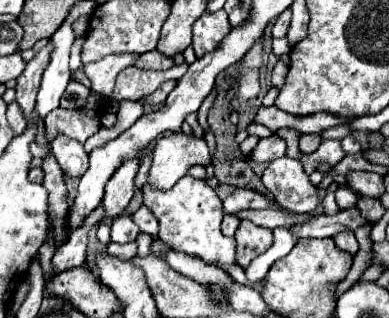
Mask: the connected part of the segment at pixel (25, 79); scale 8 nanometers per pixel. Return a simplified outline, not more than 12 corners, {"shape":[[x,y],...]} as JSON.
{"shape":[[48,42],[18,78],[16,102],[32,114],[36,90],[52,56]]}

